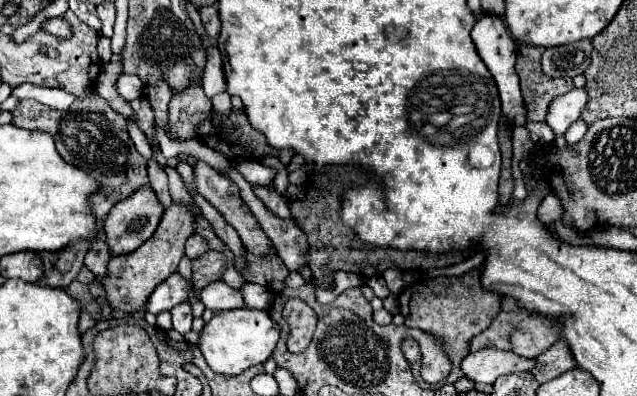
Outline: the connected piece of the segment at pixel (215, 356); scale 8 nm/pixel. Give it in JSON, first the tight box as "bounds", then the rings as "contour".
{"bounds":[199,308,279,376],"contour":[[[241,308],[217,312],[209,322],[205,322],[203,330],[199,332],[199,350],[213,372],[223,376],[237,376],[247,368],[263,364],[267,358],[271,358],[277,340],[279,328],[271,320],[269,312]]]}

